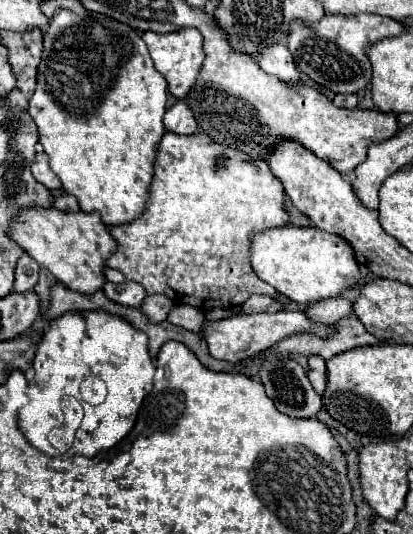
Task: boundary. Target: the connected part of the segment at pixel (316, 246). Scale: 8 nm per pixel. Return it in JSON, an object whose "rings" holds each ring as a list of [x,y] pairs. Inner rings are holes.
{"rings":[[[281,226],[251,234],[249,240],[249,262],[253,272],[293,302],[313,304],[325,298],[335,298],[343,290],[353,288],[359,280],[359,266],[353,258],[353,248],[341,236],[317,228]]]}

